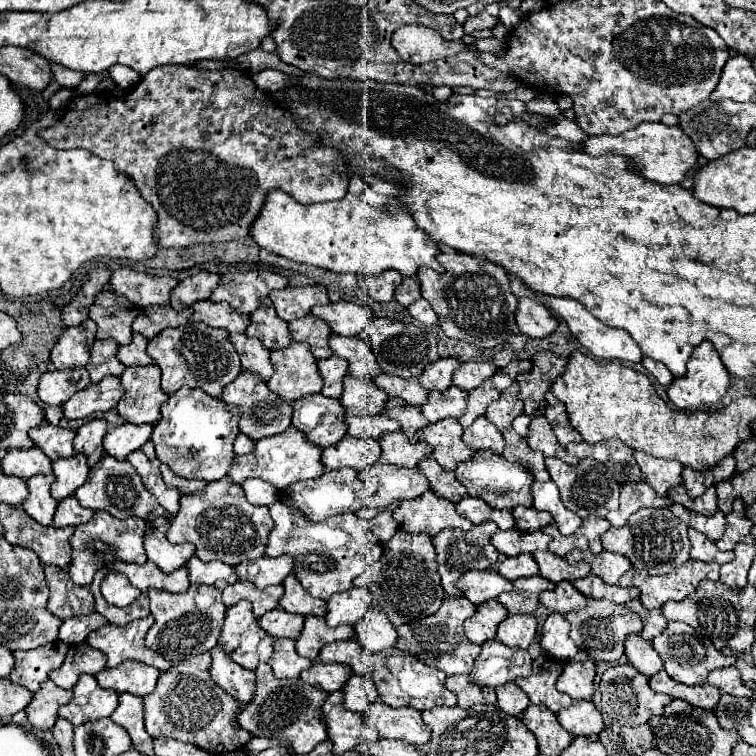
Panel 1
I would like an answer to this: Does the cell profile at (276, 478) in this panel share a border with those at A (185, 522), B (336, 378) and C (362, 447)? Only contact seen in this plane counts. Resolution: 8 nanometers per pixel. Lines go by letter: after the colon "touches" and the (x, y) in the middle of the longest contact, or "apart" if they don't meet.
A: touches (233, 482)
B: apart
C: touches (322, 461)

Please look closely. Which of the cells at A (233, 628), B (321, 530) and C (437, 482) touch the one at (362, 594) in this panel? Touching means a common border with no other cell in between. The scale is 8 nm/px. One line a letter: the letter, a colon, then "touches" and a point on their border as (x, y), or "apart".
A: apart
B: touches (339, 592)
C: apart

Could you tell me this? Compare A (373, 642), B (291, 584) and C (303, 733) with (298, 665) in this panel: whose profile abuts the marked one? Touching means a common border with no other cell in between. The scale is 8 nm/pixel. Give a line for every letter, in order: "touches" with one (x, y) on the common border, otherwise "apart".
A: apart
B: apart
C: touches (278, 677)

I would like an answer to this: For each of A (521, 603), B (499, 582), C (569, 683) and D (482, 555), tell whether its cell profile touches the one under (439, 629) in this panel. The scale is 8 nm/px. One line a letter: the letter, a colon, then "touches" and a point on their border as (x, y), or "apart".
A: apart
B: touches (469, 600)
C: apart
D: touches (454, 596)

